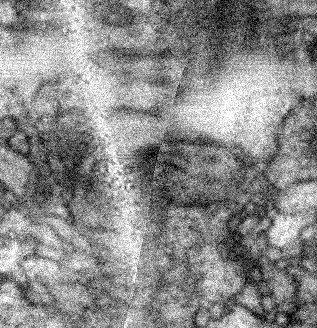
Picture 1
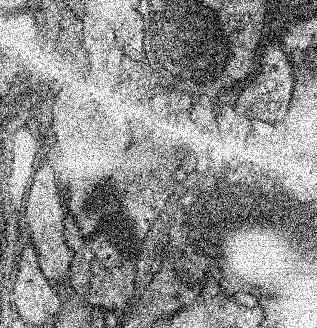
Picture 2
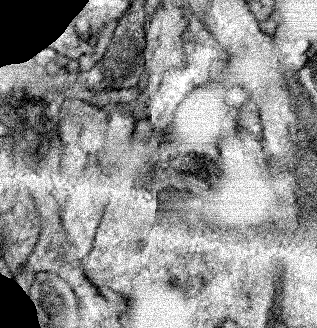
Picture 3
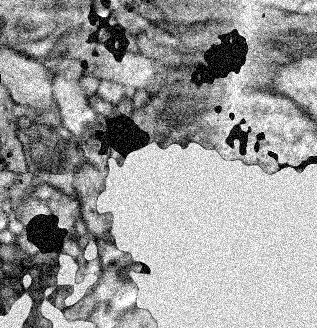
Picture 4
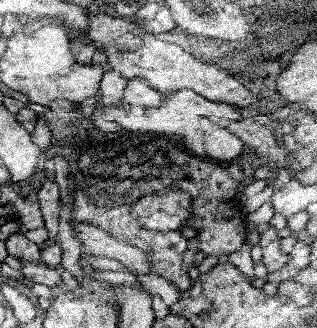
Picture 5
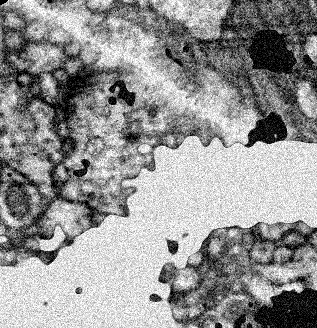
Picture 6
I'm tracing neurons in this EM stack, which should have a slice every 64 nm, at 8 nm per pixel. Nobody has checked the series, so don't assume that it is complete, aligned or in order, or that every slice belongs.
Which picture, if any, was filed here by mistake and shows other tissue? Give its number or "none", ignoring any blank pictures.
2

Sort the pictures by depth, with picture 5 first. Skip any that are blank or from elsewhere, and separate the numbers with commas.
5, 1, 6, 3, 4

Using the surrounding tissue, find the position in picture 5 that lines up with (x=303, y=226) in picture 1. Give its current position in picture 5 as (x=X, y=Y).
(x=311, y=200)

